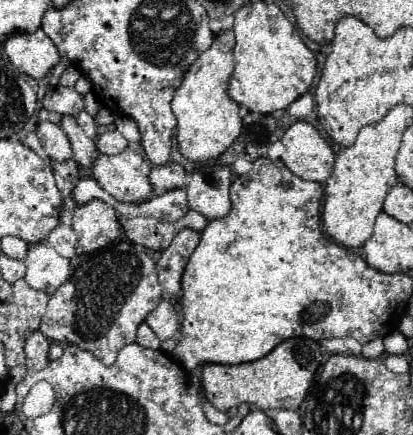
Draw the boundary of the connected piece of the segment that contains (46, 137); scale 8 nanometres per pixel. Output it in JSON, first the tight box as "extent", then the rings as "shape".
{"extent":[37,122,71,160],"shape":[[[41,122],[37,126],[37,136],[43,142],[43,150],[53,160],[67,160],[71,158],[71,144],[63,130],[53,122]]]}

